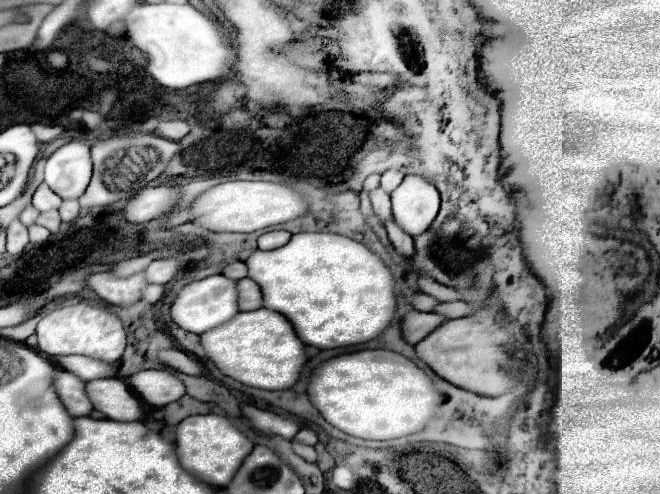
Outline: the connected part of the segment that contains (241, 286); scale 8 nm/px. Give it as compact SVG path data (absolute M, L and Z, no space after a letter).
M240 279L238 281L238 307L240 311L254 311L262 307L262 295L258 283L252 283L252 279Z

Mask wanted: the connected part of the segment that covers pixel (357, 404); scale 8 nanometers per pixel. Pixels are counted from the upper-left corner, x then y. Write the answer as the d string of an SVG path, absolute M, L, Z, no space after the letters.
M362 349L324 361L314 369L308 397L322 417L360 439L398 439L426 429L442 403L432 379L408 357L388 349Z

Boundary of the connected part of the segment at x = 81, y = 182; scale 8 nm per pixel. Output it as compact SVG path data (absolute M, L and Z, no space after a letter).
M78 139L62 145L46 161L46 185L62 199L78 199L92 177L90 147Z

